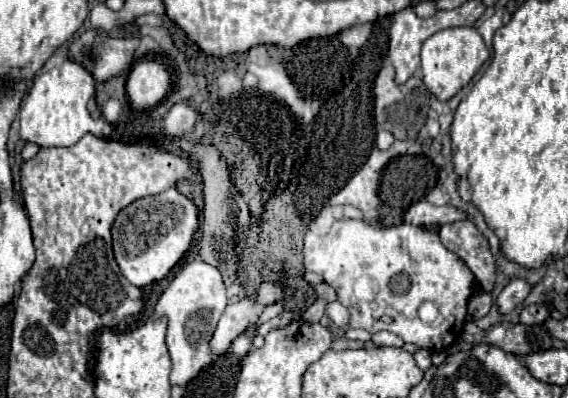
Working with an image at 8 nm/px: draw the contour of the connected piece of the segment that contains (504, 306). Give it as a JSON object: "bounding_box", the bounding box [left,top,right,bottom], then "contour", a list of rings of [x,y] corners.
{"bounding_box":[499,278,531,314],"contour":[[[513,278],[505,290],[499,294],[499,312],[503,314],[509,314],[517,304],[521,304],[531,292],[531,284],[525,280],[525,278]]]}

